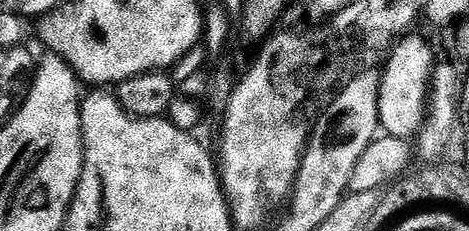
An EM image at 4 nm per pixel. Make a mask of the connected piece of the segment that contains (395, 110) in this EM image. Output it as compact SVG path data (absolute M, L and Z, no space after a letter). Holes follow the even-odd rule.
M406 34L393 43L385 63L385 69L380 72L381 88L378 93L378 117L380 130L386 136L393 136L408 140L409 115L415 115L415 101L422 97L421 93L431 93L431 80L435 58L429 43L421 35ZM407 99L407 103L401 107L401 103ZM407 127L407 132L405 131Z

